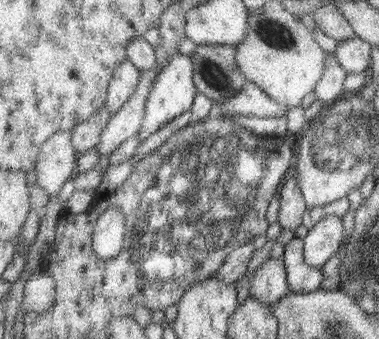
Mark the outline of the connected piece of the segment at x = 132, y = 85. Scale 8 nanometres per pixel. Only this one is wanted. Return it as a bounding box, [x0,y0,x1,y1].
[105,60,142,114]

